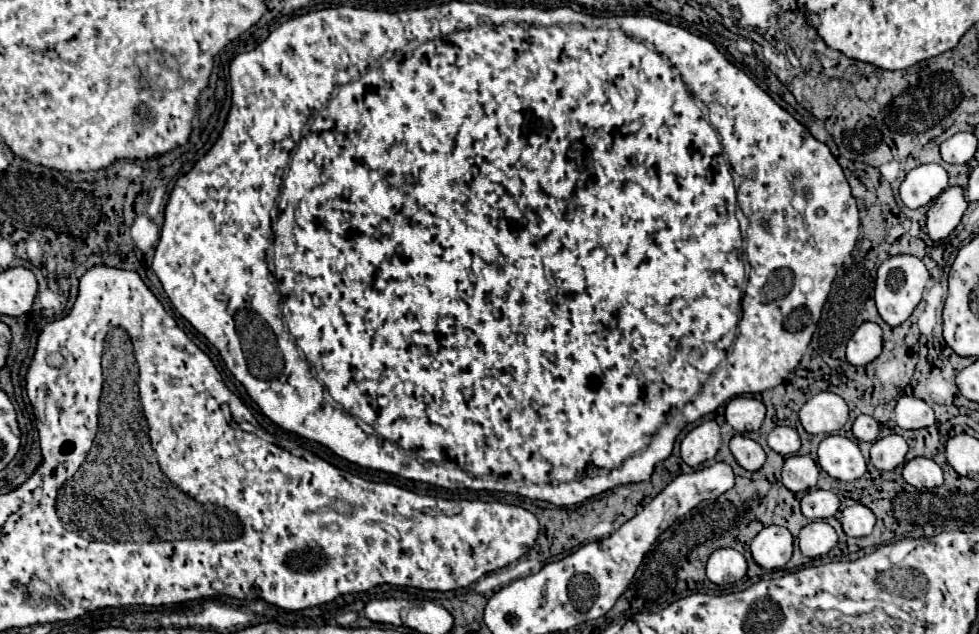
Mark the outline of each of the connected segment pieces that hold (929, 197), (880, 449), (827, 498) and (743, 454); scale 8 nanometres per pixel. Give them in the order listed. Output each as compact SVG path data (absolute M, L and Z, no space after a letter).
M927 163L911 169L901 187L899 187L899 197L905 207L909 209L919 209L927 203L931 203L939 193L947 189L949 175L947 171L937 165L937 163Z
M887 435L873 443L871 447L871 463L881 471L891 471L905 461L907 443L899 435Z
M811 489L801 499L801 511L809 519L829 519L839 511L839 505L839 497L823 489Z
M735 435L731 441L729 441L729 449L735 457L735 461L747 469L747 471L755 471L755 469L761 469L763 467L763 461L765 461L765 451L761 449L761 445L745 435Z

